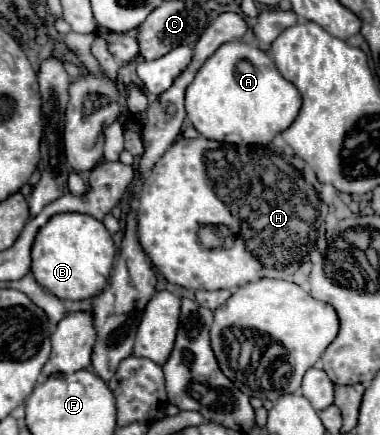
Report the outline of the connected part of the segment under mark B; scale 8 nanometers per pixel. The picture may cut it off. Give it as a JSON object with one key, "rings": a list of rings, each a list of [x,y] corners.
{"rings":[[[80,213],[54,215],[36,235],[32,245],[32,275],[58,299],[80,301],[98,295],[110,277],[116,247],[106,227]]]}

